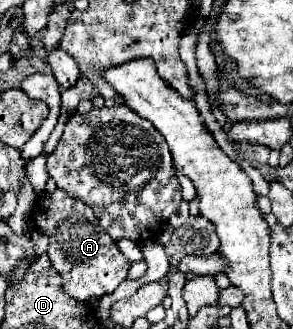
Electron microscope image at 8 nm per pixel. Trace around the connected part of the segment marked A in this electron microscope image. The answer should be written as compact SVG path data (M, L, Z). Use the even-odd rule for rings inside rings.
M54 190L52 194L44 192L40 198L42 200L38 202L44 204L34 204L32 222L50 238L48 258L64 280L64 292L84 302L114 292L126 278L130 262L122 256L116 242L100 228L94 210L88 204L66 196L62 190Z

